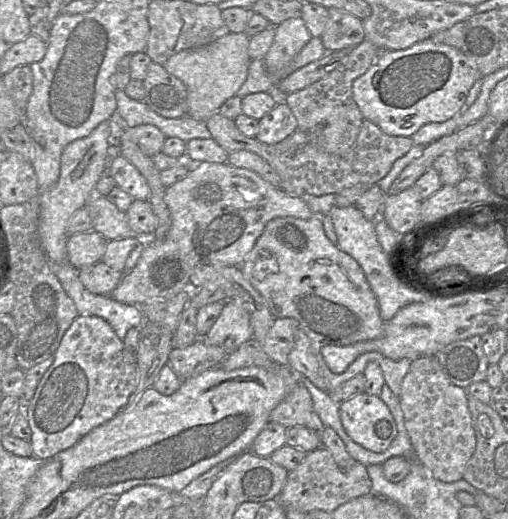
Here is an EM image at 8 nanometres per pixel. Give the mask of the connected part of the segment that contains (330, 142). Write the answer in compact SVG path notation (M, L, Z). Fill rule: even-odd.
M364 40L350 49L343 62L327 76L287 95L286 103L297 120L297 129L306 132L325 152L347 154L356 141L364 116L353 98L352 84L373 65L380 52L374 44Z

